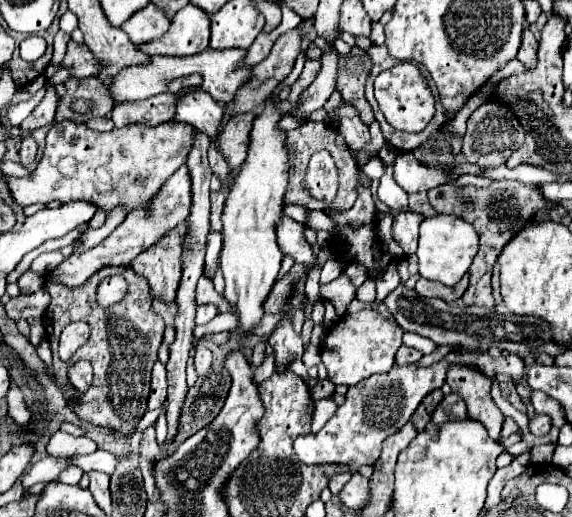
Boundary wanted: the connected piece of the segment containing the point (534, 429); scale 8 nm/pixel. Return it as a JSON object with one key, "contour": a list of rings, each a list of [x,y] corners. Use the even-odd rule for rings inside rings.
{"contour":[[[536,416],[534,420],[530,420],[530,432],[534,436],[546,436],[552,430],[552,418],[550,416]]]}

